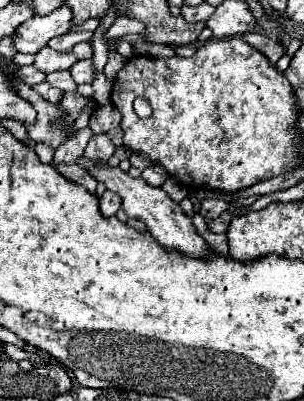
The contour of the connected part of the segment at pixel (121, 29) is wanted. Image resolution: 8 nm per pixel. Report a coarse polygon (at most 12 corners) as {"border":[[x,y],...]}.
{"border":[[116,18],[106,38],[144,34],[146,24],[136,18]]}

